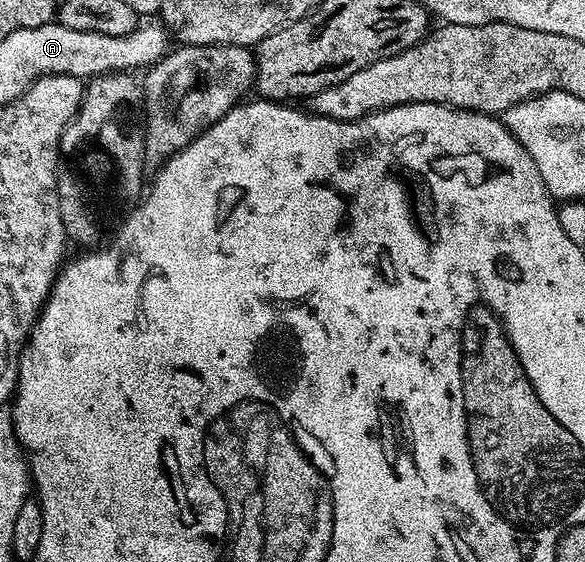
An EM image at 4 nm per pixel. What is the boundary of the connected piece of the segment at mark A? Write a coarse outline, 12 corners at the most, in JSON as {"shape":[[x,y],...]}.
{"shape":[[51,22],[16,29],[32,79],[149,69],[161,23],[92,34]]}

